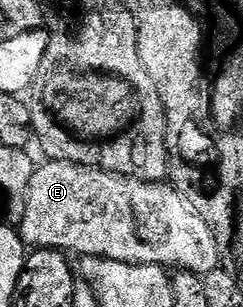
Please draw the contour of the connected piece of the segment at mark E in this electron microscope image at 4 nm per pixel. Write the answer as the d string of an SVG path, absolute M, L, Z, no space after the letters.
M56 158L45 163L49 164L43 165L42 168L40 165L33 169L31 186L27 190L27 198L25 199L25 213L19 217L19 235L30 249L56 248L66 254L78 252L81 256L93 256L92 258L102 260L118 260L121 264L159 264L162 266L178 264L176 266L178 269L198 274L214 272L219 266L219 261L222 259L221 249L217 247L213 232L209 229L209 223L197 213L195 206L191 206L189 197L180 187L169 182L150 182L140 178L120 176L117 172L104 172L102 168L88 168L82 164L63 162Z

